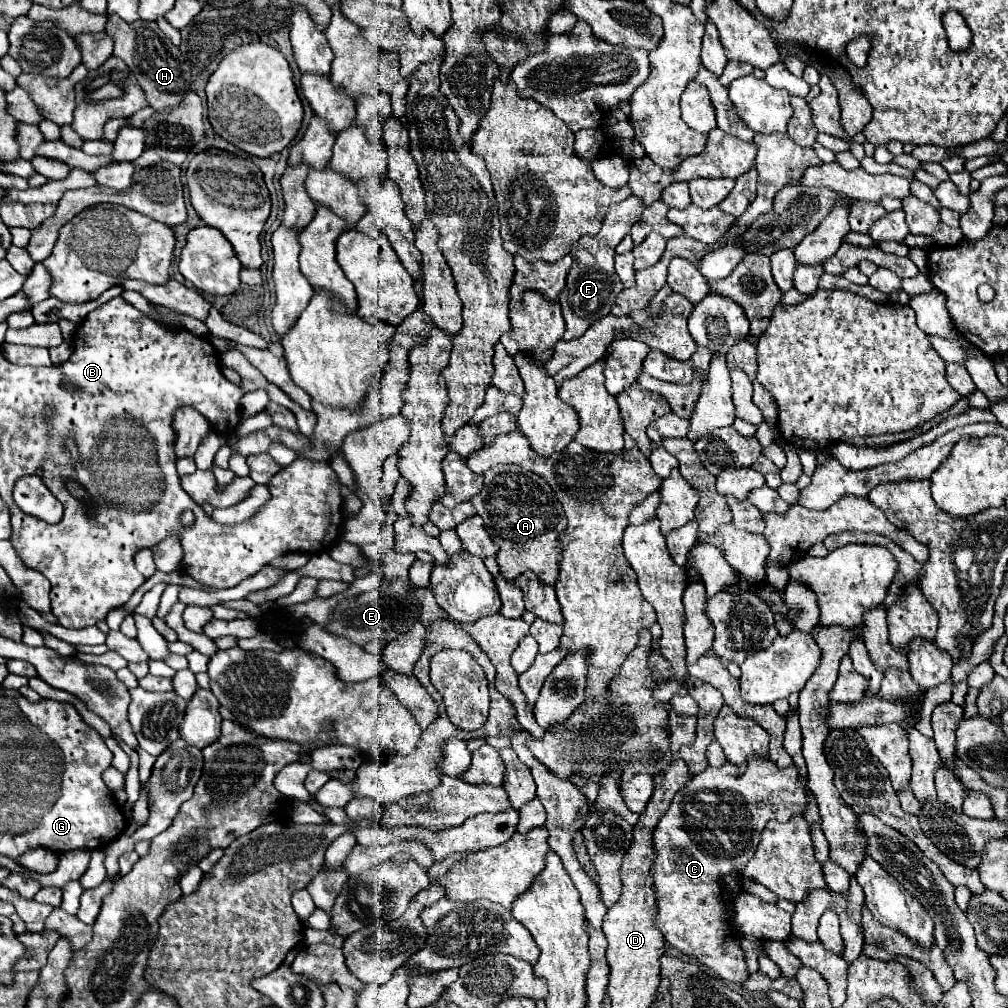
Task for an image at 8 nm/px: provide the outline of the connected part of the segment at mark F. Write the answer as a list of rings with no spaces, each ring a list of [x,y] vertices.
[[[633,195],[617,205],[611,205],[599,235],[595,235],[595,237],[585,235],[583,239],[579,239],[579,243],[573,245],[573,249],[571,249],[573,265],[567,275],[567,285],[557,299],[561,305],[561,311],[563,311],[565,323],[567,323],[567,331],[563,337],[565,341],[581,337],[595,319],[609,315],[617,295],[623,291],[623,285],[619,283],[619,277],[615,275],[615,269],[613,269],[615,247],[631,231],[631,227],[639,221],[639,215],[643,213],[643,209],[645,209],[643,201],[635,199]]]

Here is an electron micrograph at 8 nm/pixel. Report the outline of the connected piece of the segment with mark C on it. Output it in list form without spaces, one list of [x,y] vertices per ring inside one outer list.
[[[751,759],[743,777],[735,775],[735,765],[725,763],[723,767],[707,767],[697,773],[671,801],[671,807],[659,821],[653,843],[657,849],[655,867],[651,877],[655,879],[657,893],[657,927],[663,931],[665,941],[679,949],[681,953],[699,959],[705,967],[717,973],[721,979],[743,985],[749,977],[745,955],[739,945],[739,933],[733,923],[733,899],[725,885],[725,877],[731,873],[741,875],[745,863],[753,857],[761,831],[765,825],[775,819],[779,823],[789,821],[795,815],[805,815],[807,811],[807,785],[801,783],[797,767],[779,769],[769,759]]]

